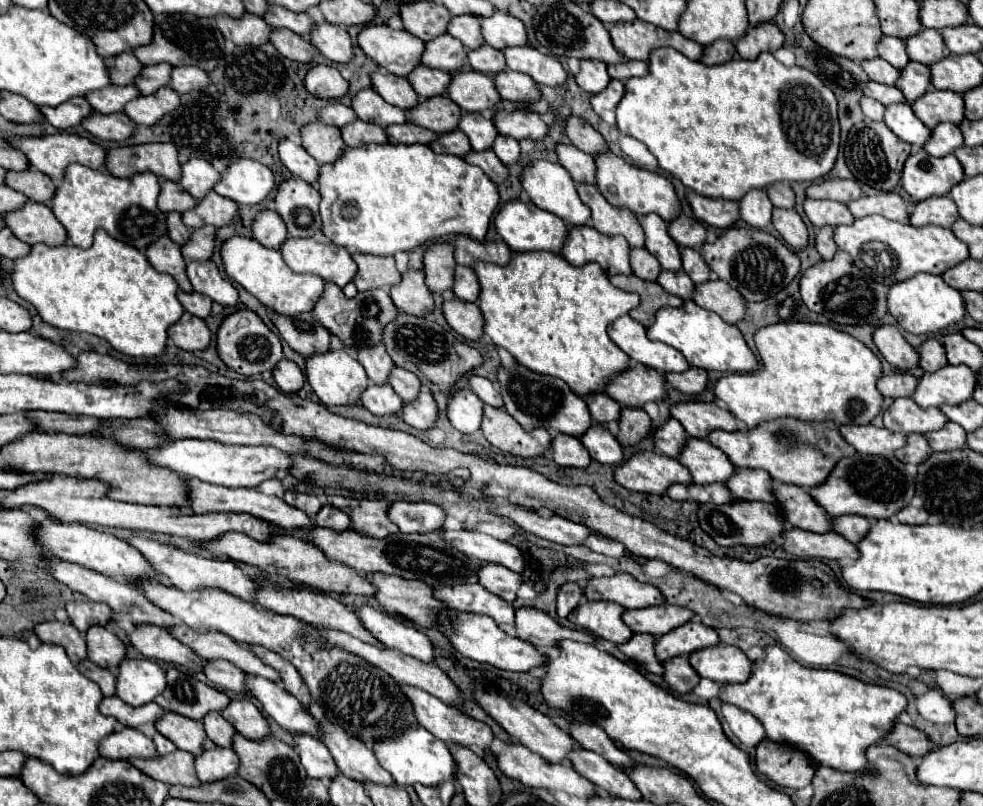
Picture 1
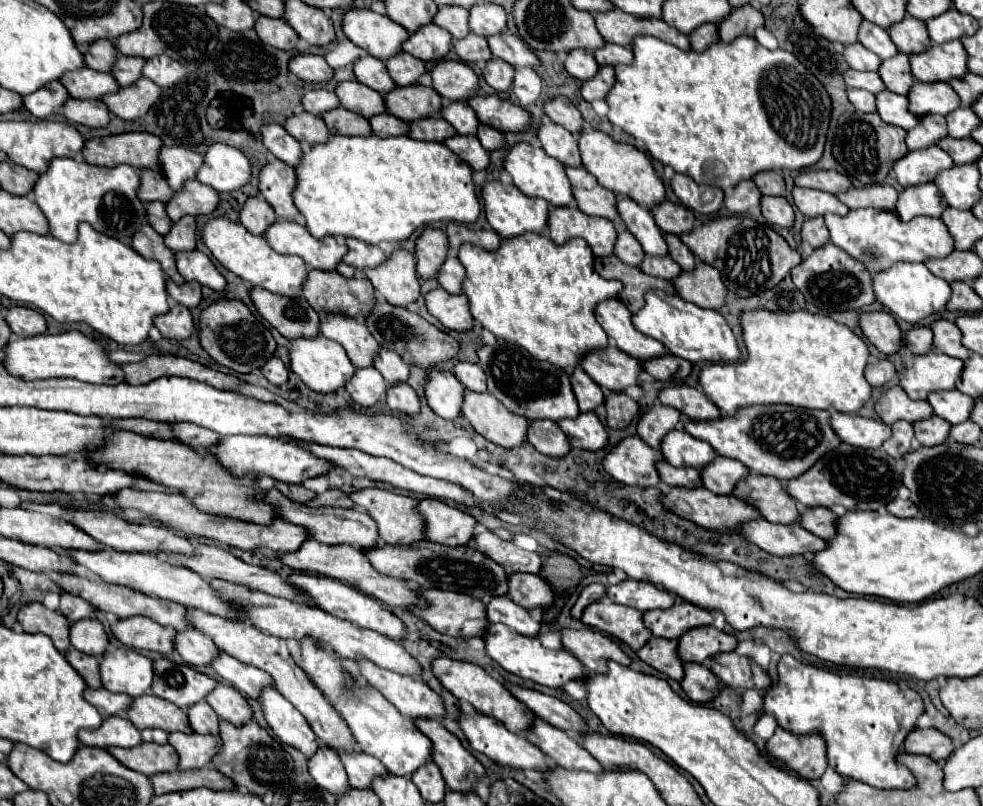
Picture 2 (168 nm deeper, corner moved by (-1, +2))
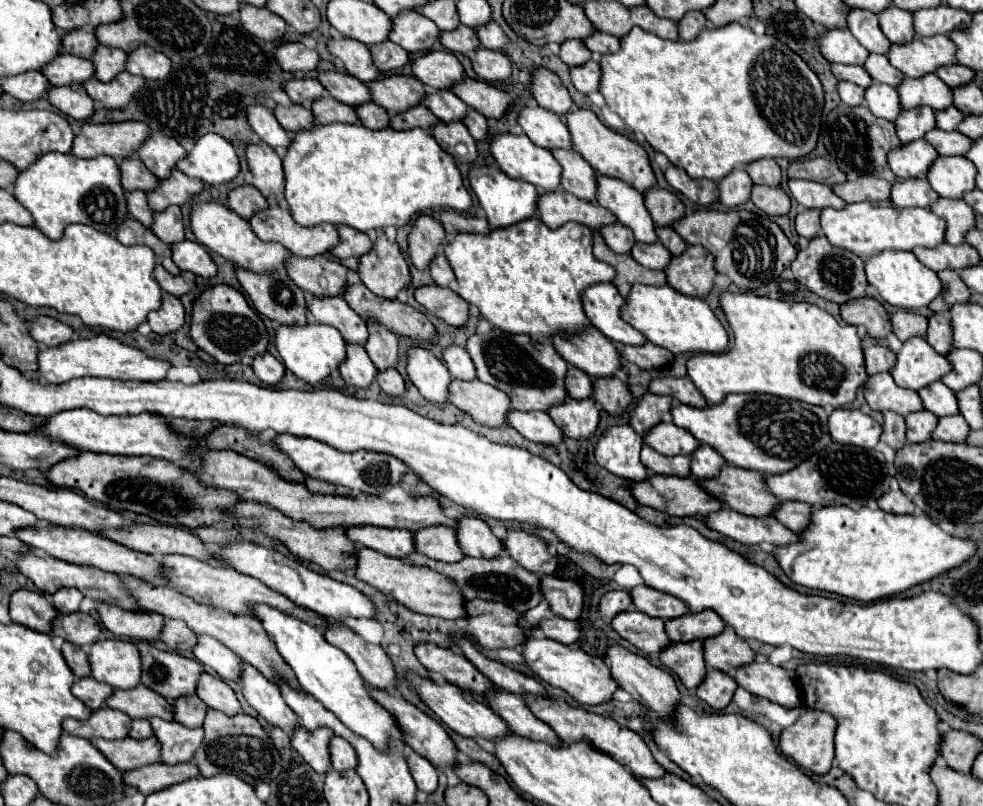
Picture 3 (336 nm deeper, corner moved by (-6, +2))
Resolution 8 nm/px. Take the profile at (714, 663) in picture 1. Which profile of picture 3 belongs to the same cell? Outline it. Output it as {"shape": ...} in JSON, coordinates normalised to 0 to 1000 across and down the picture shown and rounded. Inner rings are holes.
{"shape":[[[765,820],[751,828],[747,842],[765,862],[779,865],[800,880],[806,880],[814,872],[814,860],[808,842],[796,828],[789,828],[781,820]]]}

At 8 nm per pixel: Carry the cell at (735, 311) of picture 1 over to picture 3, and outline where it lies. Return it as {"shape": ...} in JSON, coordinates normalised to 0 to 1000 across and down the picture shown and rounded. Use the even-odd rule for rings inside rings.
{"shape":[[[702,304],[692,319],[684,319],[678,334],[680,354],[700,368],[718,371],[726,356],[726,321],[724,314],[712,304]]]}

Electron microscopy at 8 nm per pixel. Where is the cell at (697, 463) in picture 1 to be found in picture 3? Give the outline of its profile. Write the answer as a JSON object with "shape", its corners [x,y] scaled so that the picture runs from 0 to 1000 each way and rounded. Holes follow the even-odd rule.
{"shape":[[[671,525],[661,532],[659,540],[655,540],[655,550],[659,550],[663,557],[667,557],[673,565],[704,565],[706,557],[712,555],[710,545],[704,542],[704,537],[694,535],[686,525]]]}

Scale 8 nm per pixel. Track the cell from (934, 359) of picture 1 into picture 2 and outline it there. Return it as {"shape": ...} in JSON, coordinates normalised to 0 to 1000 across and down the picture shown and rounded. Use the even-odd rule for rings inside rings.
{"shape":[[[927,406],[919,413],[919,428],[927,438],[943,438],[949,431],[949,413],[945,406]]]}

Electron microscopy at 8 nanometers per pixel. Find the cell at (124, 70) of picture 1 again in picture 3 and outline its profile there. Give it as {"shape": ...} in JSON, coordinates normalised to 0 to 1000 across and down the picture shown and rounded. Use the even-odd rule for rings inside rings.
{"shape":[[[77,36],[63,46],[63,58],[71,68],[77,68],[83,73],[94,73],[94,68],[98,66],[98,58],[100,58],[100,48],[98,48],[96,38],[92,38],[92,36]]]}

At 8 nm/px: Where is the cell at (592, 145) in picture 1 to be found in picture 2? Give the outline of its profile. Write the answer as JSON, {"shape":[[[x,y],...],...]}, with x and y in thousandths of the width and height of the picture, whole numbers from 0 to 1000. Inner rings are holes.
{"shape":[[[577,120],[556,123],[552,130],[552,138],[563,153],[573,155],[583,167],[589,167],[589,163],[595,158],[591,140],[587,138],[587,133]]]}

